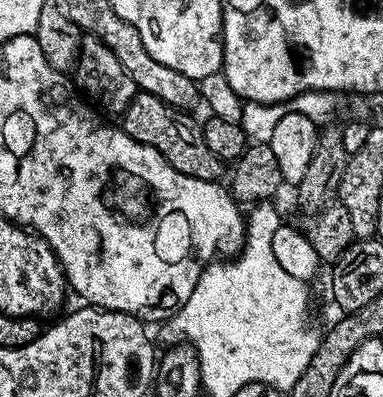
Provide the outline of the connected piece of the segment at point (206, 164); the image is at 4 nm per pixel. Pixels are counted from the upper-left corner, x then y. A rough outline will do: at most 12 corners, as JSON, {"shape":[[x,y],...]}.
{"shape":[[137,91],[122,114],[130,138],[154,146],[174,170],[219,181],[203,127]]}

